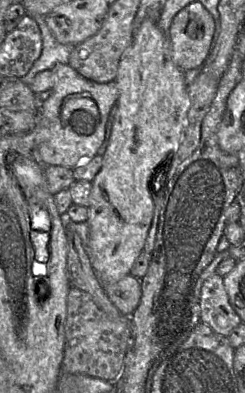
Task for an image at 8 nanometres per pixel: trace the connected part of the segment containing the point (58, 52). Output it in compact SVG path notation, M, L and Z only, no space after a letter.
M31 16L38 24L42 37L42 52L28 73L20 80L30 86L36 74L52 70L57 64L68 64L69 56L76 45L59 43L51 33L45 16Z

